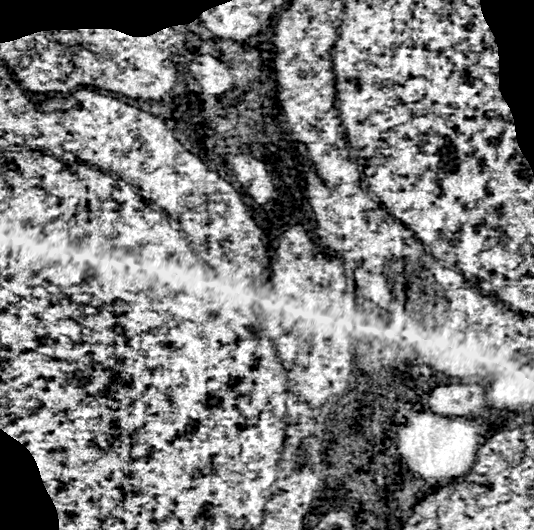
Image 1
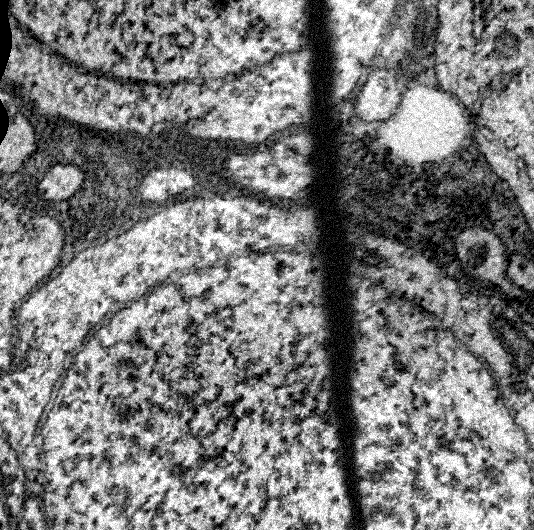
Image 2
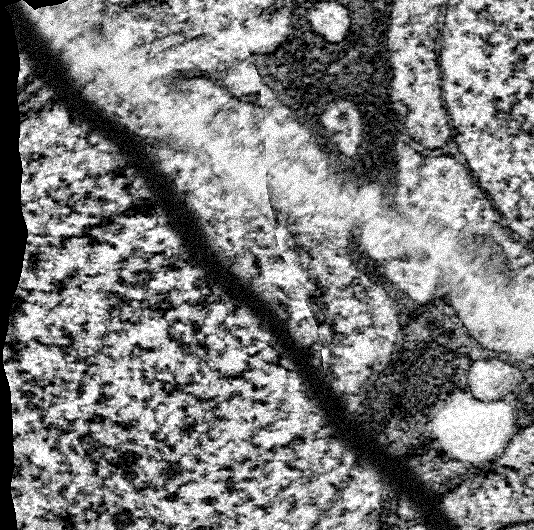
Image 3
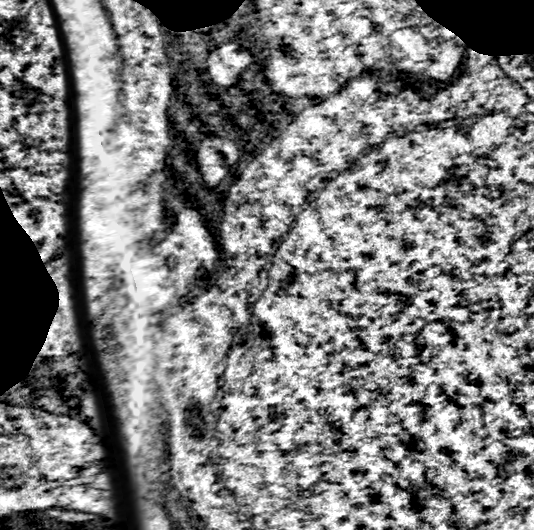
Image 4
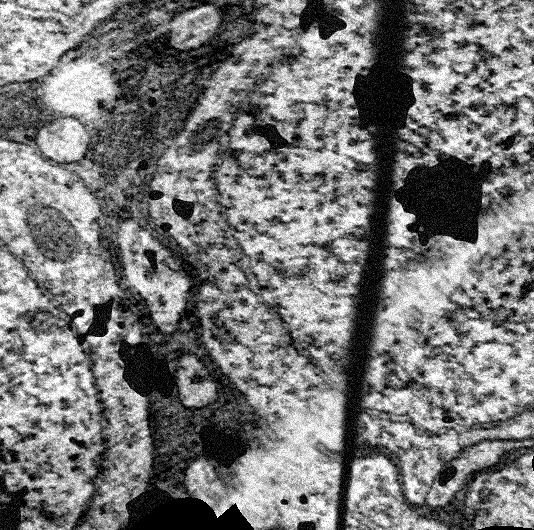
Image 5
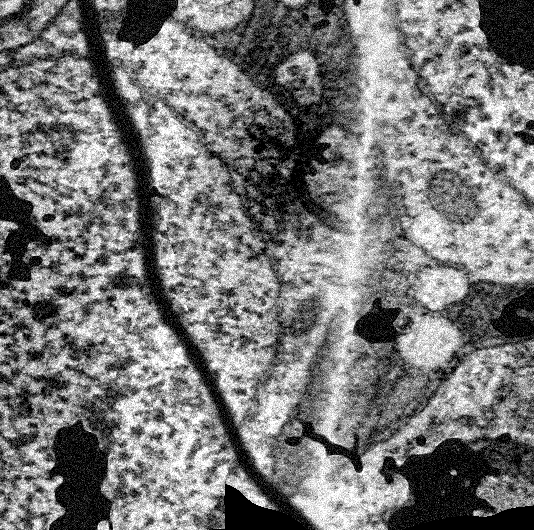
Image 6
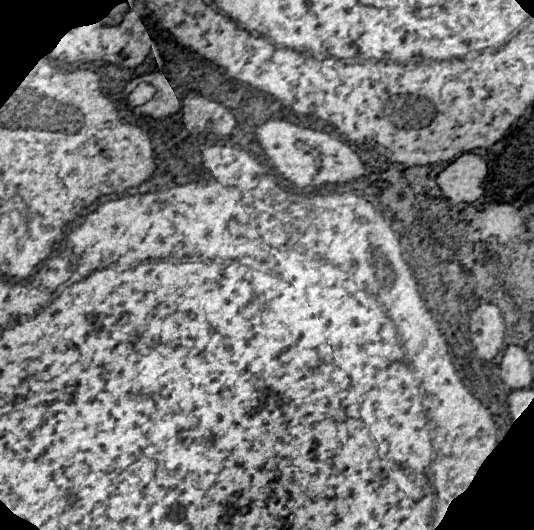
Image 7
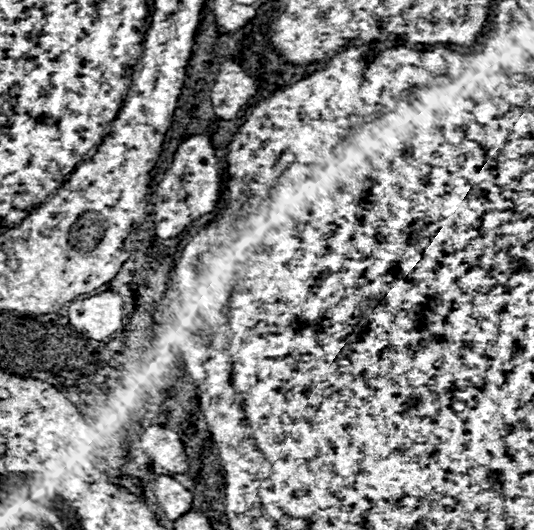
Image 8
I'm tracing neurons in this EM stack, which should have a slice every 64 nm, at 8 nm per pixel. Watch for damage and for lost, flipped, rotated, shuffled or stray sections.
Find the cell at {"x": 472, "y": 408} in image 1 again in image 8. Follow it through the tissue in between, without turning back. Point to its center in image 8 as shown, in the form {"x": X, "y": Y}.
{"x": 97, "y": 318}

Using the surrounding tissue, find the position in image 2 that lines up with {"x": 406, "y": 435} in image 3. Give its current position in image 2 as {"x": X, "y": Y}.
{"x": 415, "y": 187}

